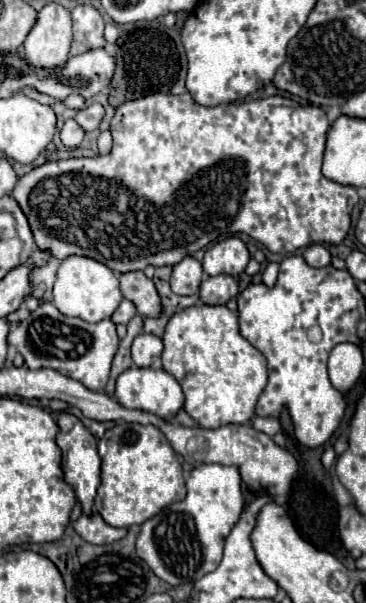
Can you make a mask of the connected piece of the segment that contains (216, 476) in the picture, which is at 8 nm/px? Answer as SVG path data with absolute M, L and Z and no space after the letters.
M198 465L192 469L184 501L168 505L142 525L136 553L168 585L186 585L214 571L222 559L222 545L242 513L240 471L234 465Z

